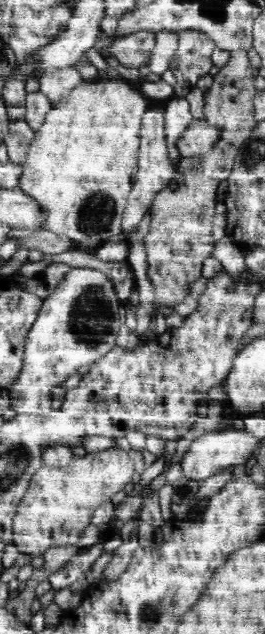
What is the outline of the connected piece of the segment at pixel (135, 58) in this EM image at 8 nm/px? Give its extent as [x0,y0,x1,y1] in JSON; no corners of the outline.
[113,31,157,68]

